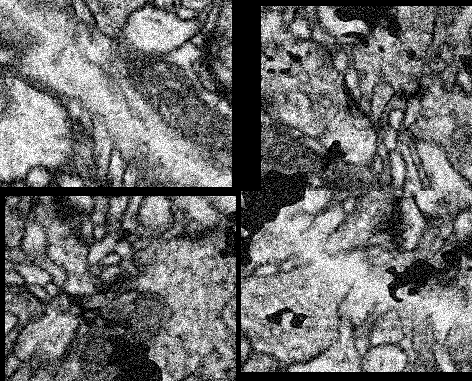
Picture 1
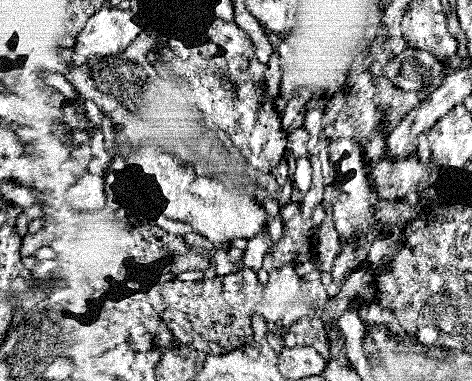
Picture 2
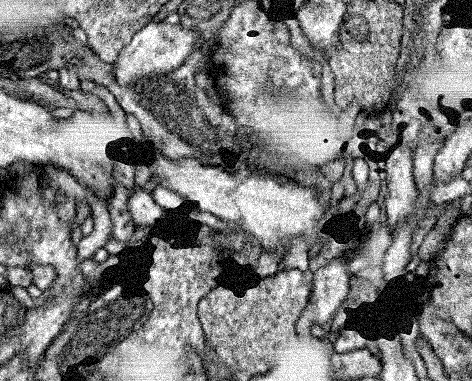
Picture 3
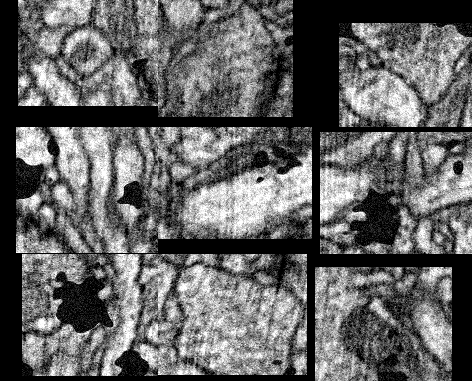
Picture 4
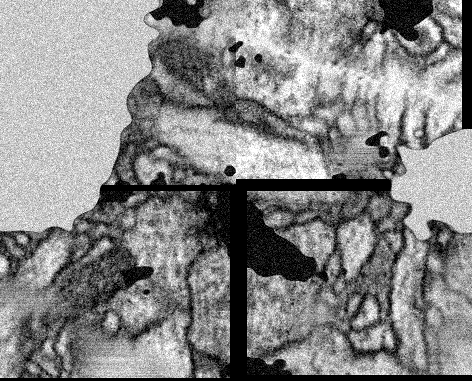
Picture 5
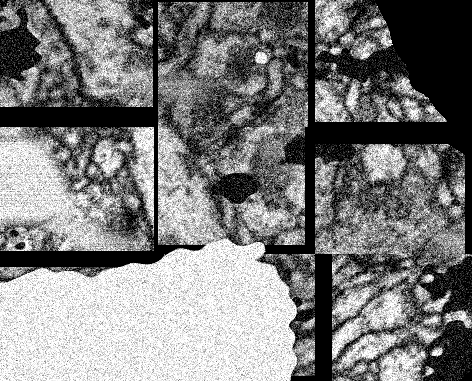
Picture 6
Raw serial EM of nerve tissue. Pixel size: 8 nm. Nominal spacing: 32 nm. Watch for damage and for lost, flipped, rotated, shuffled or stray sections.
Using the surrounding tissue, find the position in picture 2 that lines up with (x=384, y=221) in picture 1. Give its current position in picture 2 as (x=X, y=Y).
(x=304, y=245)

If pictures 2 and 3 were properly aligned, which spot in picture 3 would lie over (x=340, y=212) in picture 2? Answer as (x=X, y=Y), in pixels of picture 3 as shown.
(x=394, y=210)

